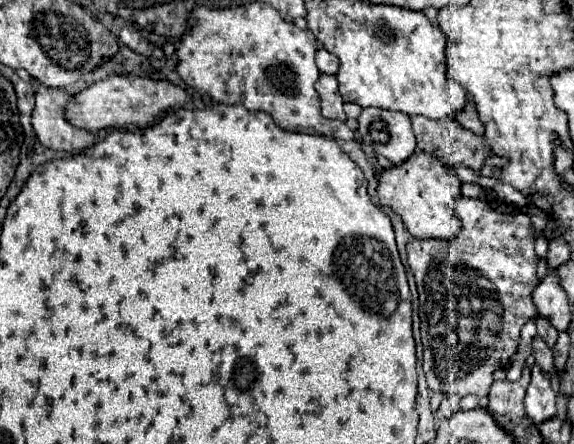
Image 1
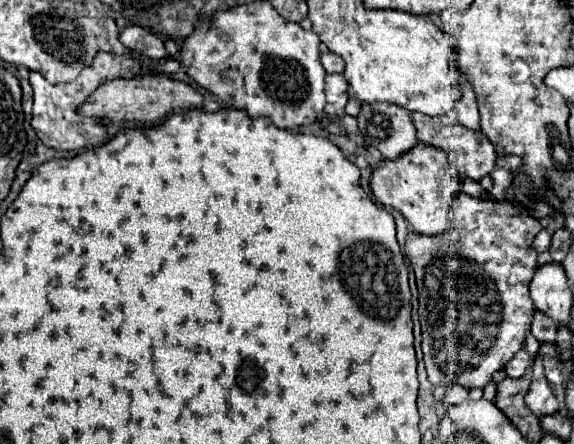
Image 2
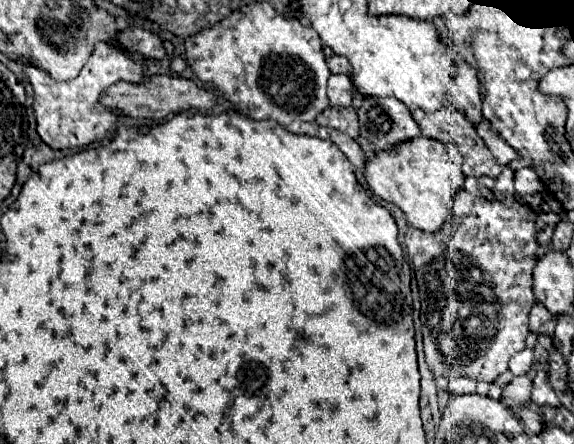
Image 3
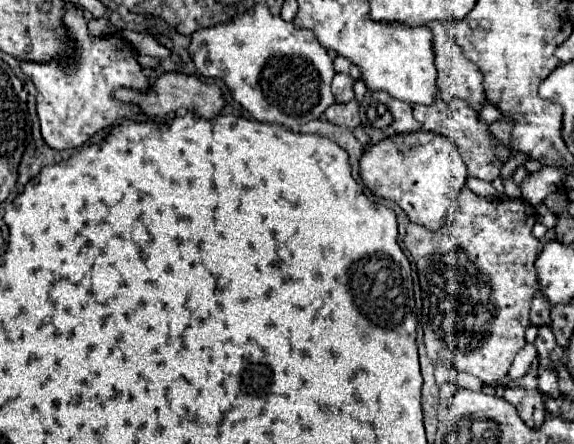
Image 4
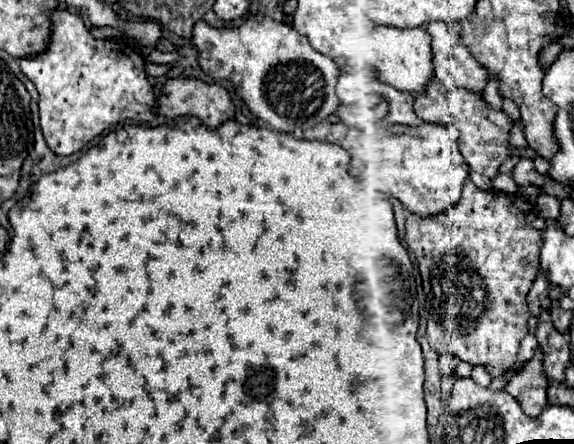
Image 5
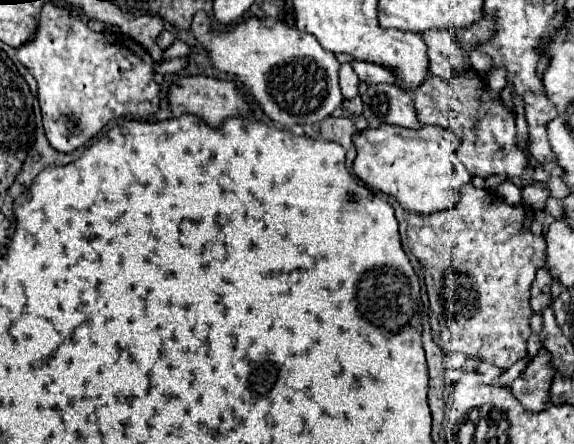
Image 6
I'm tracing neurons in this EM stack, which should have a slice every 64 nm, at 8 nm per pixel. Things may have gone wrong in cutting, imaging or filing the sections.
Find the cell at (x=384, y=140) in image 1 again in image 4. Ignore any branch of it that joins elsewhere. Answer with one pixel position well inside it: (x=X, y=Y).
(x=382, y=115)

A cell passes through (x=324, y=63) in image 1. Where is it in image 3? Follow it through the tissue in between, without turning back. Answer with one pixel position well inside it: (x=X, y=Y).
(x=339, y=65)

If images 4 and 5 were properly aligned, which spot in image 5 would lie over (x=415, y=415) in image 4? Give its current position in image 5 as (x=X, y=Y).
(x=413, y=411)

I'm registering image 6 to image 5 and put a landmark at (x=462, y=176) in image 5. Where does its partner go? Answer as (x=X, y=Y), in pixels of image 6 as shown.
(x=462, y=180)

